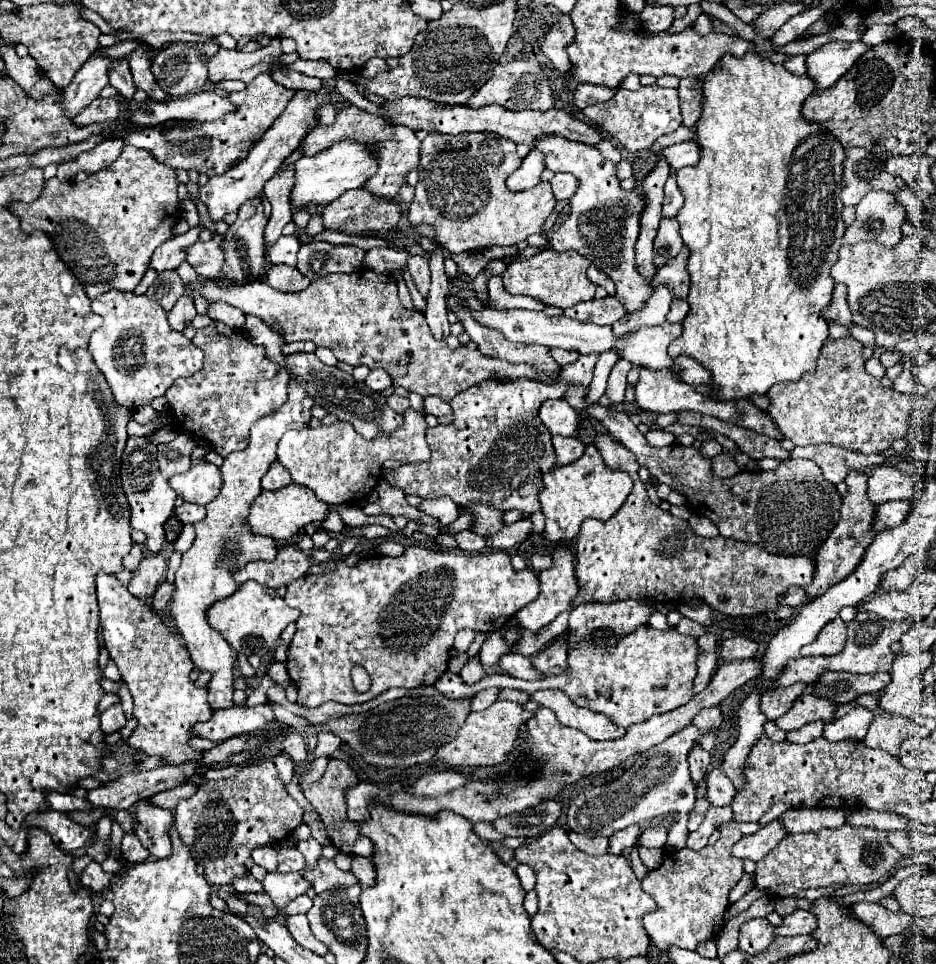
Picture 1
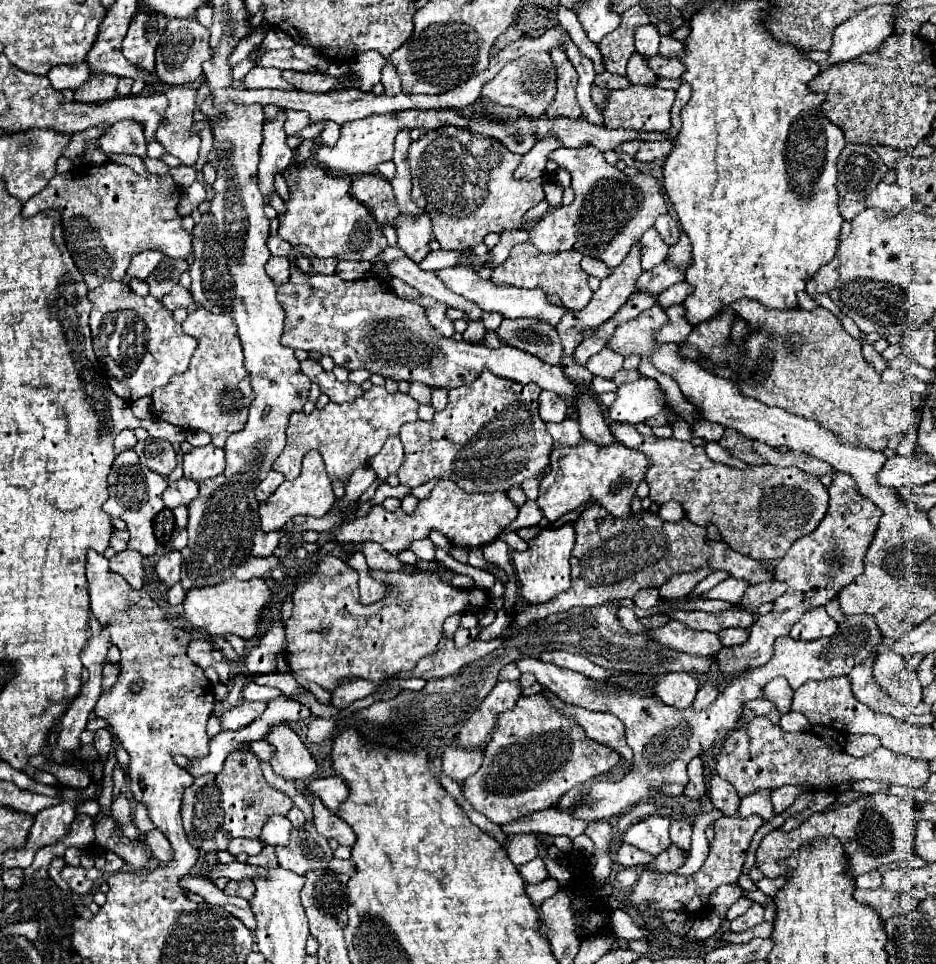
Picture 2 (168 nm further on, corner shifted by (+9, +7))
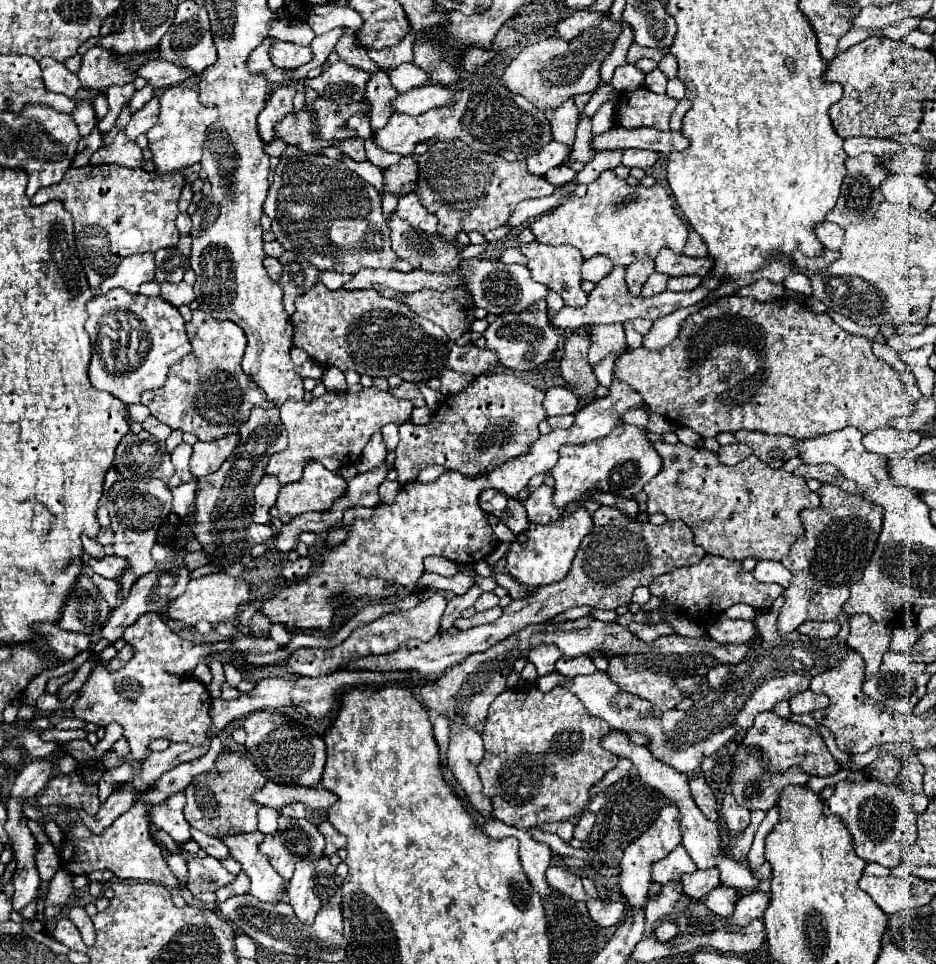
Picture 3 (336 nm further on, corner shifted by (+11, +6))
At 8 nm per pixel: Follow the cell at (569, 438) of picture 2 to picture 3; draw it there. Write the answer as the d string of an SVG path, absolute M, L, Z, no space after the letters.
M549 416L547 424L551 428L571 428L575 422L575 416Z

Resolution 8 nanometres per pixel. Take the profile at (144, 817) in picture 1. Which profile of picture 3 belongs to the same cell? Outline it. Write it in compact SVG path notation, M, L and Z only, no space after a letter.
M167 852L165 860L167 860L167 866L171 868L171 872L173 872L177 878L181 878L181 882L187 882L187 862L185 862L183 854Z

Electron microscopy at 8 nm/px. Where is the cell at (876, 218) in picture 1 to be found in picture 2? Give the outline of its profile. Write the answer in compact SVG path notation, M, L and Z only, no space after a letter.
M879 183L877 189L869 195L867 199L867 207L875 207L875 209L883 209L887 215L895 215L899 213L903 207L909 207L917 201L917 197L913 197L911 189L905 187L897 187L895 183Z

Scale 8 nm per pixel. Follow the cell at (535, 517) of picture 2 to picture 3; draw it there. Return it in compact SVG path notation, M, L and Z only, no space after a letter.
M539 486L535 492L529 494L529 498L525 498L527 504L527 518L533 524L551 524L559 518L559 514L563 510L555 510L555 506L551 506L551 488L547 486Z

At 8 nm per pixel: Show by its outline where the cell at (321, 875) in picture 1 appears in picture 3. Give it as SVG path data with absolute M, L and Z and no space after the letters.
M281 816L277 834L261 842L261 852L269 856L283 878L291 880L297 862L321 860L325 856L325 838L313 822Z

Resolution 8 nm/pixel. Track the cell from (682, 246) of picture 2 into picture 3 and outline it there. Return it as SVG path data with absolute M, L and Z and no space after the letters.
M691 230L689 236L687 236L683 254L685 254L685 256L691 256L691 258L703 258L703 256L707 256L707 246L705 246L705 242L703 242L693 230Z

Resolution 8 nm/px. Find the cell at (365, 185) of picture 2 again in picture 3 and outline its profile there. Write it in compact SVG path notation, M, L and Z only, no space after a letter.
M413 156L401 158L399 164L383 170L383 194L393 192L397 198L413 192L417 178L417 166Z

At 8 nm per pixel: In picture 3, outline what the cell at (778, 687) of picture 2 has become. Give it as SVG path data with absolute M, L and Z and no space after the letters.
M805 690L789 698L789 706L793 714L805 714L805 712L813 712L817 708L827 706L827 700L821 694L811 694L811 690Z

